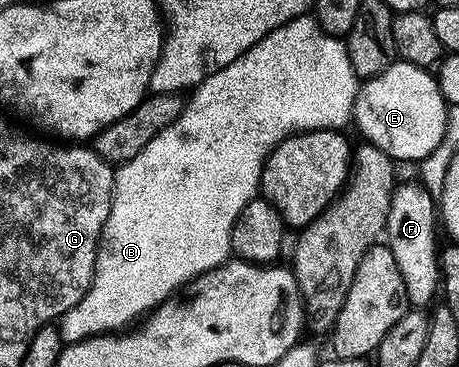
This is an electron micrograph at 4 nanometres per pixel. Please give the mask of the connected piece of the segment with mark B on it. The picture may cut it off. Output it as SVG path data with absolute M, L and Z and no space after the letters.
M314 17L294 19L287 27L279 27L265 41L253 45L249 53L242 55L233 65L213 73L202 85L196 87L180 119L165 129L135 160L118 168L115 177L115 206L111 209L111 220L103 231L103 242L99 249L99 260L95 266L95 282L91 284L91 292L70 313L63 316L58 329L63 335L64 344L80 343L86 339L96 339L99 335L114 335L123 333L132 325L151 314L156 307L168 302L176 293L195 282L200 275L215 271L232 258L231 242L233 229L237 225L237 217L245 213L245 205L252 203L260 194L263 185L263 170L267 159L277 147L293 135L302 135L305 131L343 131L352 126L355 117L355 102L359 96L361 80L355 75L353 65L350 64L347 44L342 39L335 39L326 35L319 28Z

